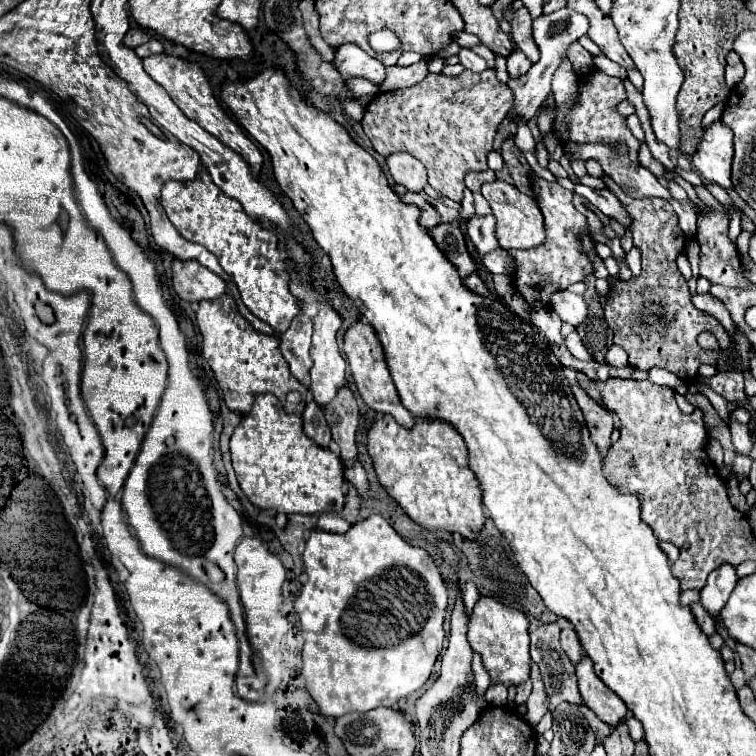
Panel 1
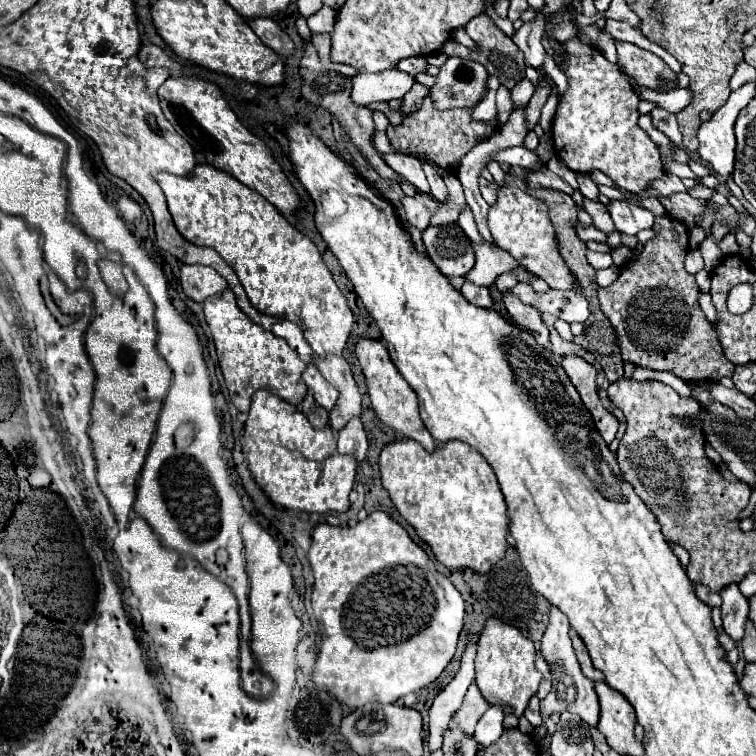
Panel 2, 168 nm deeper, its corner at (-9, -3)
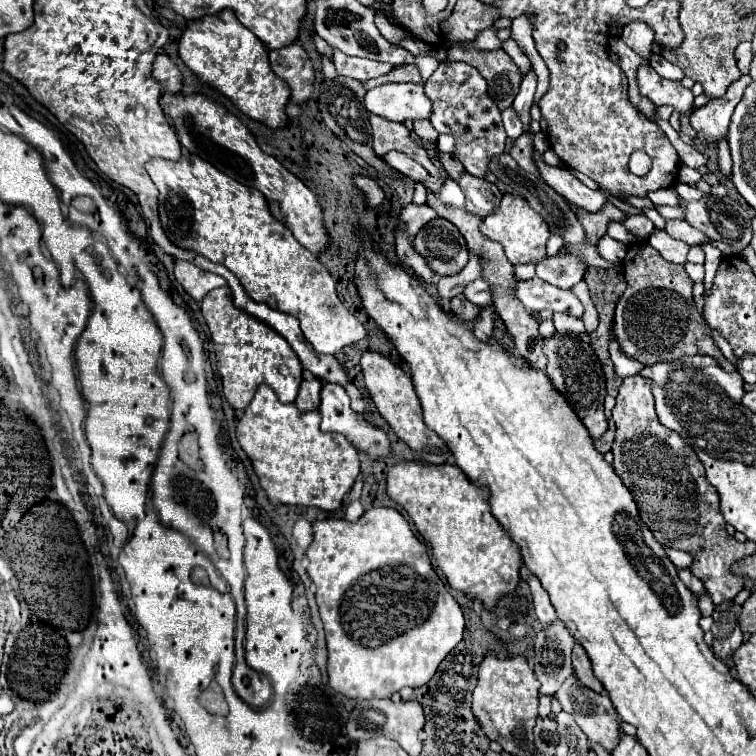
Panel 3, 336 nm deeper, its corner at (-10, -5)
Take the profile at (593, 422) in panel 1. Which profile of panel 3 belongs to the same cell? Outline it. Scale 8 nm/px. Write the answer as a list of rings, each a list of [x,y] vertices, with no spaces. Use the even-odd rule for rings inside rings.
[[[554,332],[550,338],[544,338],[544,356],[548,358],[548,376],[552,378],[552,386],[572,402],[578,418],[584,422],[592,438],[600,438],[608,430],[608,422],[604,418],[604,372],[602,366],[590,346],[590,338],[586,334],[570,334],[570,332]]]

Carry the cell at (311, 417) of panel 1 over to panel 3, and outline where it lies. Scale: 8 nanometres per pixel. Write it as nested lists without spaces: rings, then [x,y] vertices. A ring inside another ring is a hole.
[[[308,378],[308,380],[304,380],[300,384],[298,396],[294,400],[298,410],[304,410],[304,412],[318,410],[318,406],[320,406],[320,390],[322,390],[322,380],[320,378]]]

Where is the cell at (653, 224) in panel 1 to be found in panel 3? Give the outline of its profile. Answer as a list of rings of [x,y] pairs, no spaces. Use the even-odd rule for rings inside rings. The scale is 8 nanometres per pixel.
[[[630,246],[622,266],[628,286],[616,304],[614,332],[628,356],[636,358],[644,366],[652,366],[662,360],[708,354],[724,370],[732,372],[736,368],[724,358],[710,334],[710,328],[698,312],[692,298],[694,282],[686,274],[684,266],[666,262],[652,246]]]

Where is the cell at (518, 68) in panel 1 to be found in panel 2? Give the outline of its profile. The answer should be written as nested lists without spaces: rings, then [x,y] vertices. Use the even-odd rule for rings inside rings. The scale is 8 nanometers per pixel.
[[[523,78],[515,88],[513,88],[513,92],[511,92],[511,96],[513,96],[513,102],[515,102],[515,106],[525,106],[527,102],[529,102],[529,98],[531,98],[531,94],[533,94],[533,84],[531,84],[531,80],[527,80],[527,78]]]

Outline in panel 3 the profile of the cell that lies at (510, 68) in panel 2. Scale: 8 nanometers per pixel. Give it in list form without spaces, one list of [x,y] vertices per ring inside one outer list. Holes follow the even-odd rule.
[[[454,46],[448,50],[448,60],[460,60],[474,66],[488,82],[488,92],[492,94],[492,100],[500,112],[512,106],[516,90],[520,90],[522,74],[502,48],[494,52],[478,52],[472,48]]]

